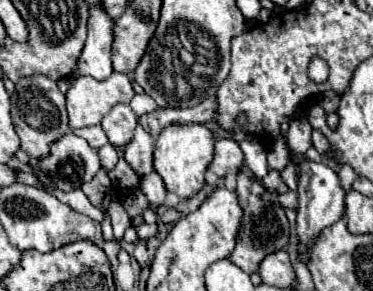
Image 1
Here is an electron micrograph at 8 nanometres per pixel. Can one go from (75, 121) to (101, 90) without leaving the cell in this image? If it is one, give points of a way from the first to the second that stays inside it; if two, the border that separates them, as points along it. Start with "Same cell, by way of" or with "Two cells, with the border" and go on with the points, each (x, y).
Same cell, by way of (83, 99)

